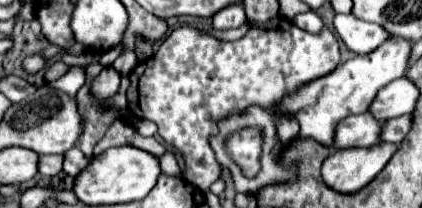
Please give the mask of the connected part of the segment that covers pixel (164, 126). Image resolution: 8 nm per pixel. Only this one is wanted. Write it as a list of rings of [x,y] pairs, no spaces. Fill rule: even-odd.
[[[276,16],[266,22],[246,20],[246,26],[248,26],[246,34],[234,42],[218,40],[190,26],[180,26],[170,32],[170,36],[162,42],[162,46],[152,58],[138,64],[130,74],[132,84],[128,90],[128,98],[136,98],[140,116],[152,120],[158,126],[158,134],[162,136],[162,140],[182,154],[184,158],[182,176],[200,190],[208,190],[222,174],[222,166],[218,164],[208,142],[210,136],[218,134],[220,120],[232,114],[242,114],[252,104],[276,112],[276,106],[282,102],[284,96],[290,96],[292,92],[296,92],[296,88],[320,76],[326,76],[340,64],[338,40],[326,28],[320,32],[320,36],[310,34],[306,30],[300,30],[296,24],[288,22],[282,16]]]

